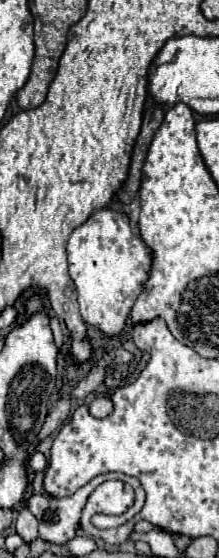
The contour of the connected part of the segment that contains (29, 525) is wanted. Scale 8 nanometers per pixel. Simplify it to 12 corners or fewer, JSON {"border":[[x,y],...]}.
{"border":[[29,508],[17,516],[17,534],[25,542],[37,540],[37,518]]}

